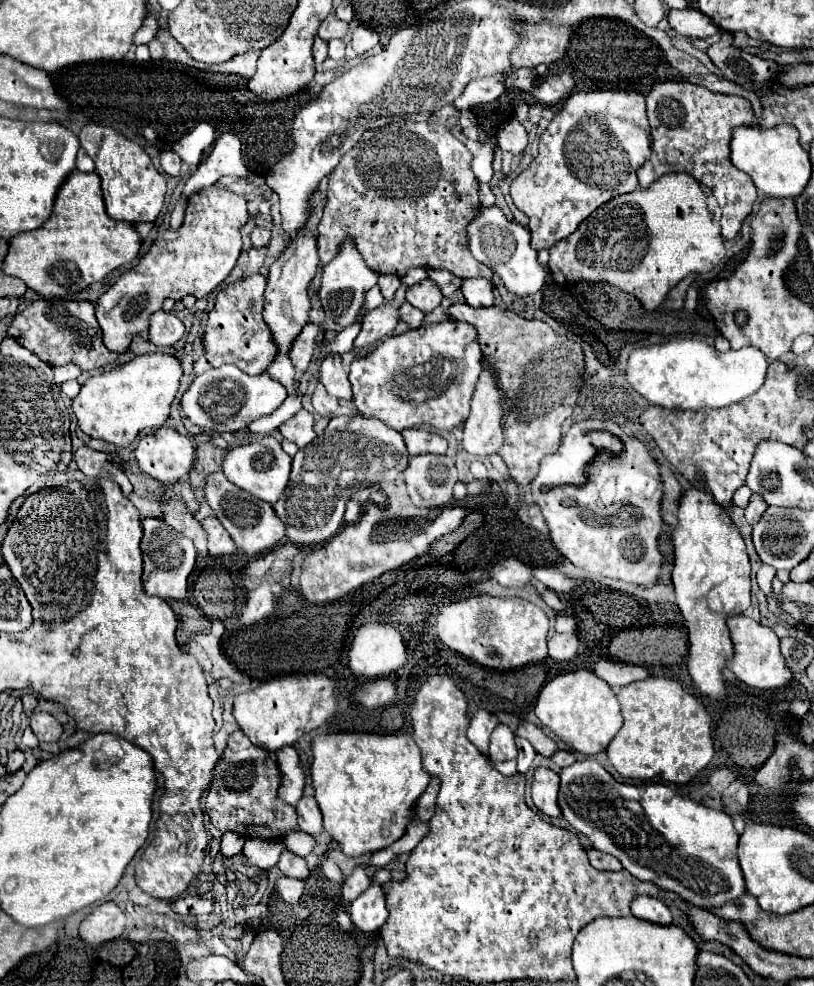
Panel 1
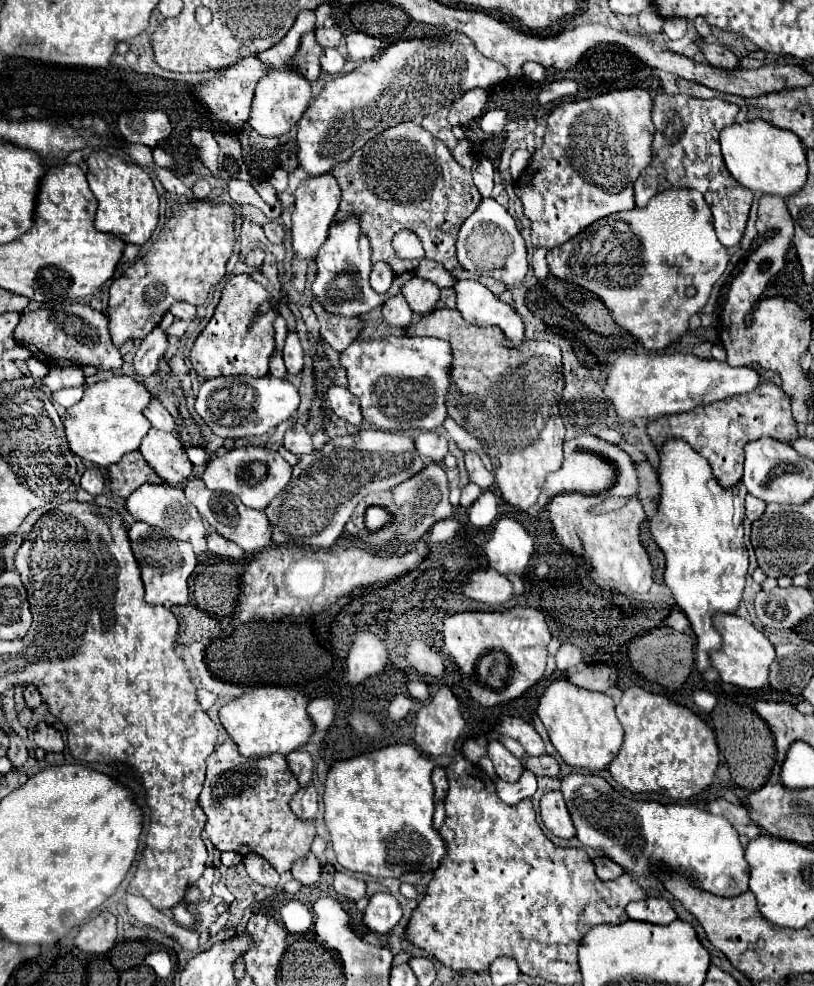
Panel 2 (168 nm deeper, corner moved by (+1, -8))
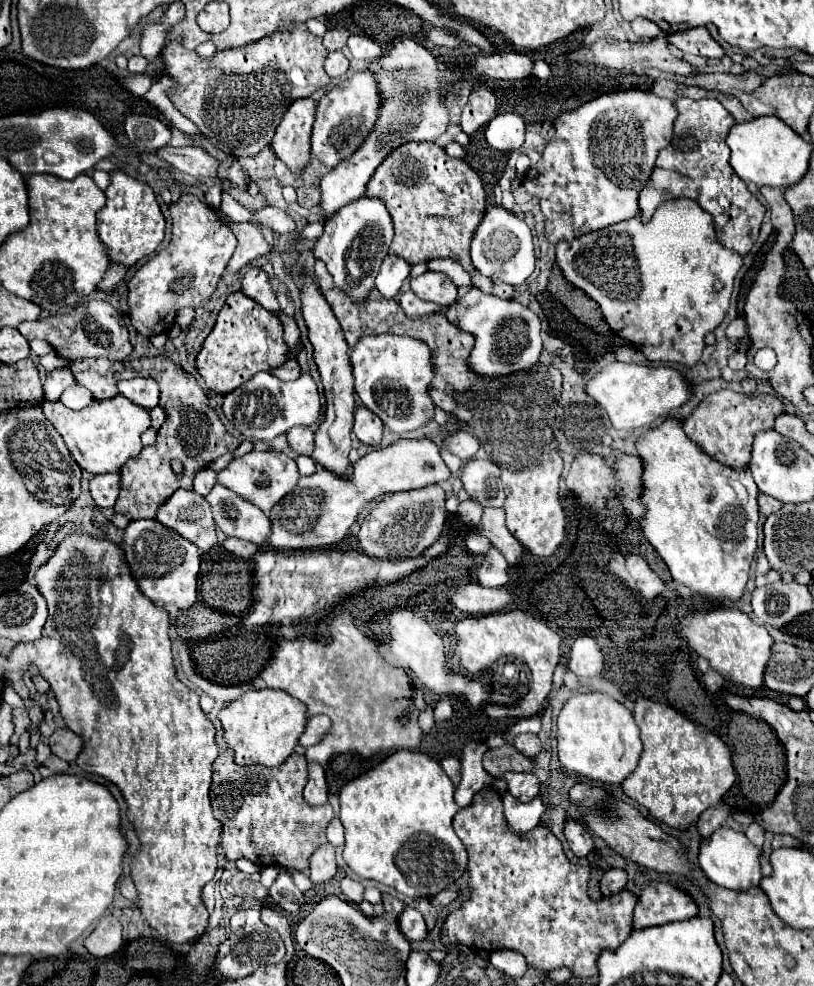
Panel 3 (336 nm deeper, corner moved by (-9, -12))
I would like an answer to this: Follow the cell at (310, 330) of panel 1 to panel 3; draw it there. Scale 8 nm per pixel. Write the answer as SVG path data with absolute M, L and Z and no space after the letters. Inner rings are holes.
M289 358L283 366L271 368L271 370L269 370L269 374L277 376L277 378L279 378L279 380L283 380L283 382L289 382L289 380L297 380L297 378L299 378L299 374L301 374L301 366L299 366L299 362L297 362L297 360Z

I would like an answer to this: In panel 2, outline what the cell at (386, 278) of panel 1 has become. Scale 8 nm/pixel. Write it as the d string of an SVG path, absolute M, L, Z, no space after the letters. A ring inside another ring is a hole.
M383 262L373 264L373 270L371 270L371 288L375 292L389 292L393 280L395 280L395 274L393 274L393 270L387 264L383 264Z

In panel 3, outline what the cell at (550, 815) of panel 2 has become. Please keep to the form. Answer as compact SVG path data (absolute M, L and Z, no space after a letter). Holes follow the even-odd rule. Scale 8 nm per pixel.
M577 820L565 822L565 838L567 838L567 842L577 858L587 858L589 852L595 850L595 844L593 844L589 830Z

